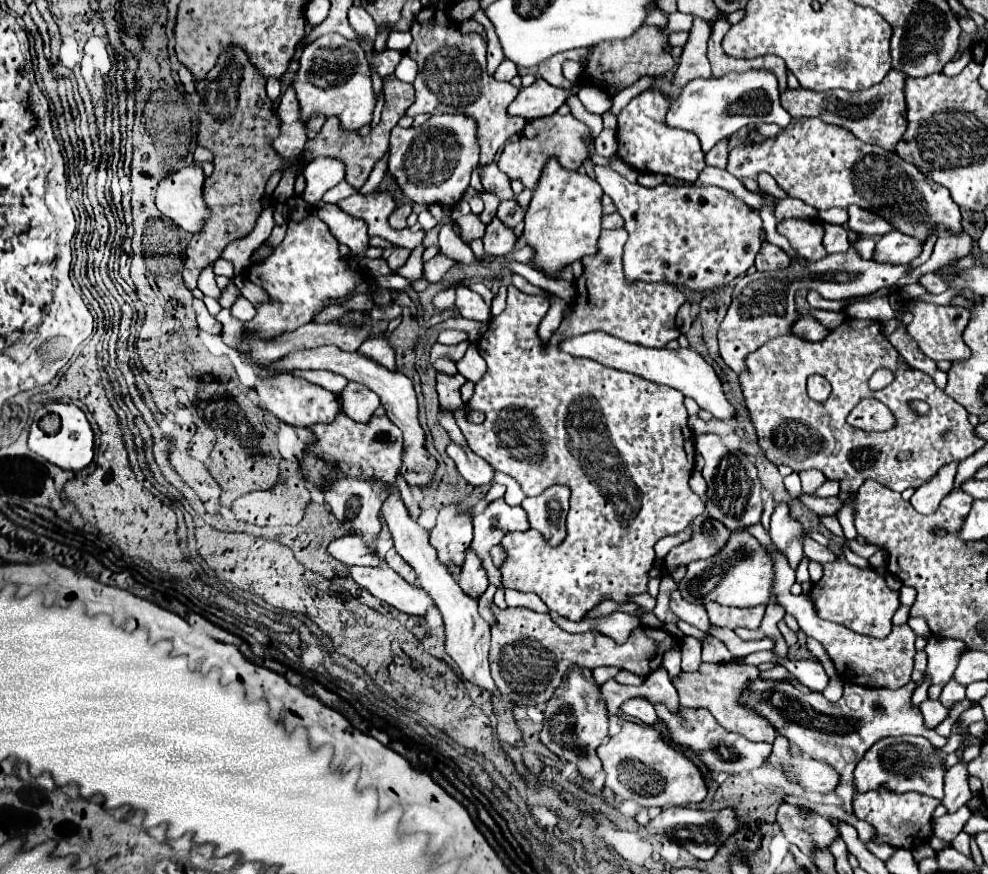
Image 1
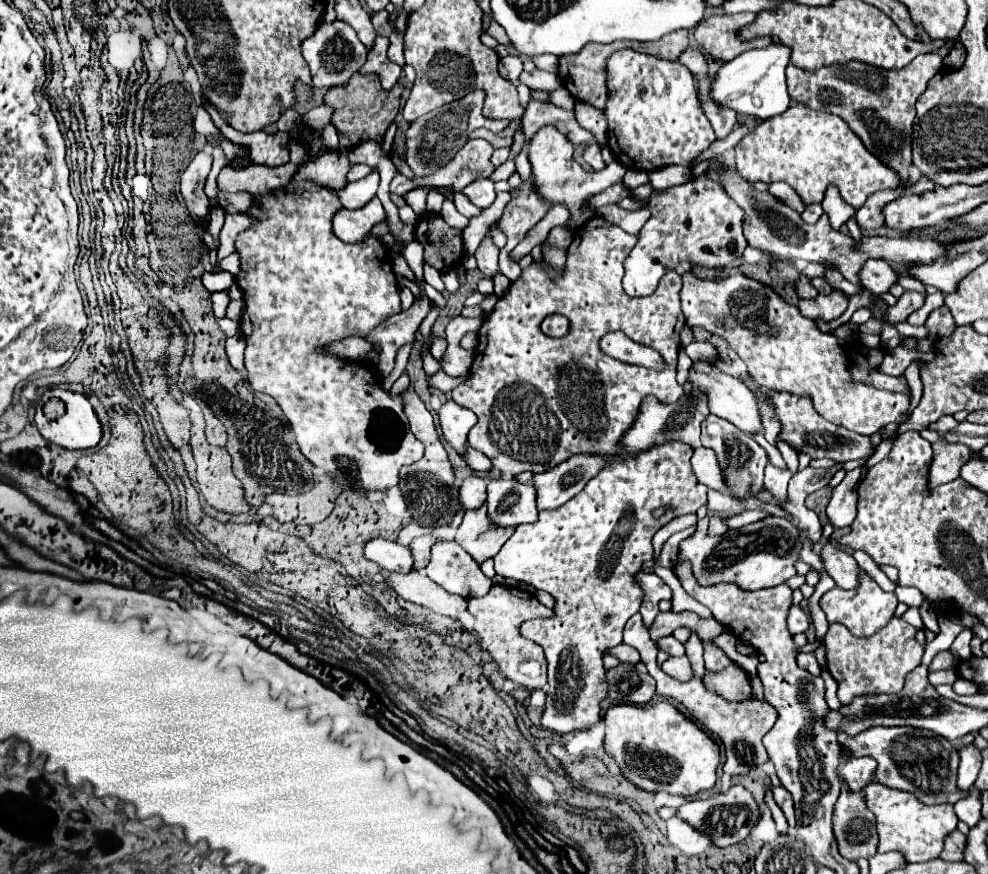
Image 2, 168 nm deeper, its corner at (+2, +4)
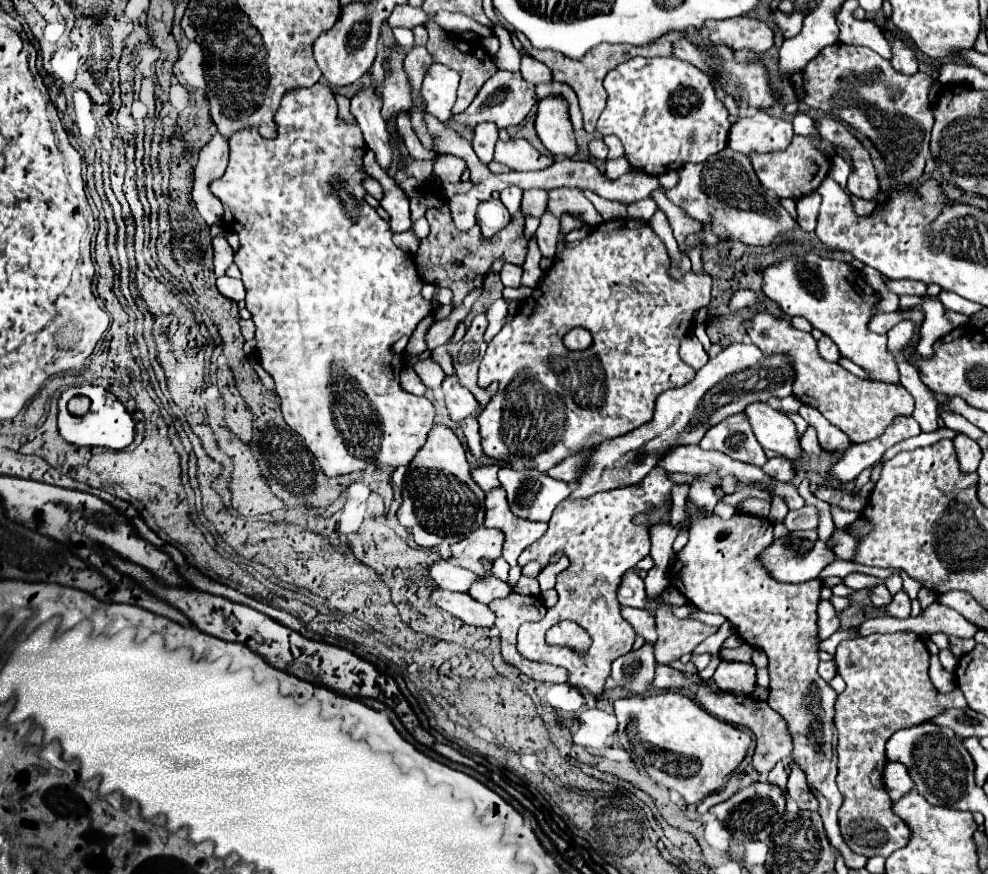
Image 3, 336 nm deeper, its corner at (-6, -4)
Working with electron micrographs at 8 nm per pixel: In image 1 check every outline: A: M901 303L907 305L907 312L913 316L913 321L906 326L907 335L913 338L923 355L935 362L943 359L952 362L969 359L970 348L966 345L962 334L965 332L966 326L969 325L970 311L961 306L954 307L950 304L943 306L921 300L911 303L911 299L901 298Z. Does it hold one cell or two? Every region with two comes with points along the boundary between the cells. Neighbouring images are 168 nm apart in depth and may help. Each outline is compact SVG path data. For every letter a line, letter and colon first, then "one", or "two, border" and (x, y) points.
A: one

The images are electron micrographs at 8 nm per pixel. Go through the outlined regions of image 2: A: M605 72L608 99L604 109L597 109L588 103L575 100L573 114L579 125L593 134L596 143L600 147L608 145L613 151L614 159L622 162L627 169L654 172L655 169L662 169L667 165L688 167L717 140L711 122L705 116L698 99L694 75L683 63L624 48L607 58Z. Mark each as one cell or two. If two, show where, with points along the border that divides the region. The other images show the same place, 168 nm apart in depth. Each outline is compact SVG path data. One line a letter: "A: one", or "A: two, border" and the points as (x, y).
A: two, border (602, 109), (607, 124), (605, 141), (608, 144)

